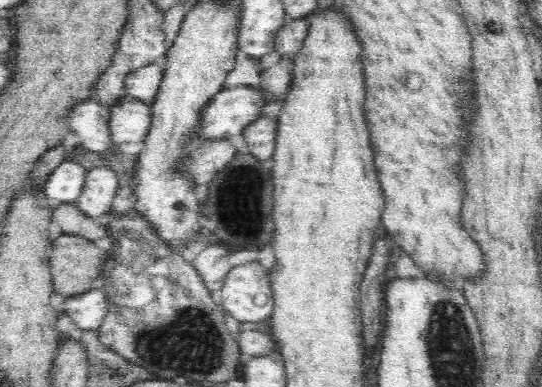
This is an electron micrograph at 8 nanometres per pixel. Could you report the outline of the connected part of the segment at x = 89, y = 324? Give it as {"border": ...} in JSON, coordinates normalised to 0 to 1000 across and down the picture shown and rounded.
{"border":[[[186,744],[142,755],[142,760],[124,767],[113,809],[124,811],[148,853],[179,855],[183,837],[194,822],[194,806],[199,801],[192,765],[194,757]]]}

